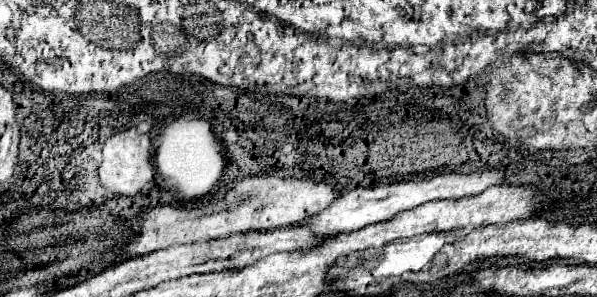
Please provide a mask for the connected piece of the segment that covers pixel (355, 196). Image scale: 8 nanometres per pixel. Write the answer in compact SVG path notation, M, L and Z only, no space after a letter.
M484 171L484 173L440 173L434 177L424 177L420 181L398 181L382 187L370 187L370 189L352 189L344 193L340 199L336 199L326 211L310 217L304 227L310 227L318 235L336 235L336 233L350 233L354 229L362 229L372 223L382 223L392 217L396 217L400 211L408 211L414 207L420 207L428 201L438 201L438 199L462 199L470 195L478 195L484 189L492 185L502 185L504 183L504 173L500 171Z

